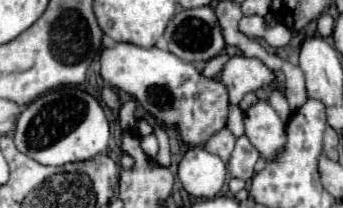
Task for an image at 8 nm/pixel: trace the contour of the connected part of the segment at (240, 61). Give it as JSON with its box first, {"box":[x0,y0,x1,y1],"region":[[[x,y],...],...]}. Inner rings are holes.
{"box":[221,55,275,105],"region":[[[235,55],[223,67],[221,81],[225,81],[225,85],[229,89],[229,101],[233,105],[239,105],[239,101],[247,93],[273,83],[275,73],[259,59],[247,59],[243,55]]]}

